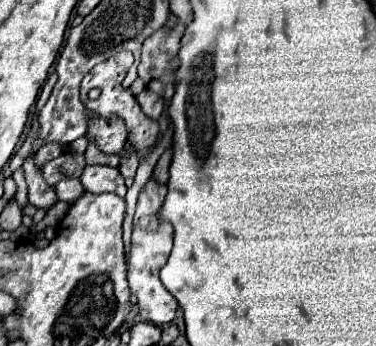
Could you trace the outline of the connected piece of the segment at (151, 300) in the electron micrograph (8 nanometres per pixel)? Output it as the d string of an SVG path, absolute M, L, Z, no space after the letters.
M150 177L140 191L138 207L134 215L134 231L132 231L132 249L130 249L130 265L128 265L128 285L130 291L138 297L138 311L142 321L152 323L156 327L168 325L176 317L178 303L170 295L170 291L162 285L158 271L166 265L166 259L172 251L172 227L170 223L158 219L158 211L166 199L166 185L158 183Z

